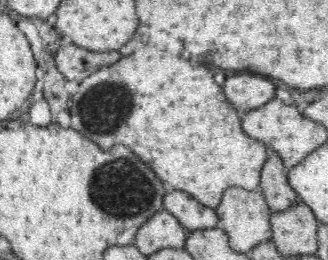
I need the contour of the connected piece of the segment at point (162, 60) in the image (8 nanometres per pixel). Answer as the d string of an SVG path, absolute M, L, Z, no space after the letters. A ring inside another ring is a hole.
M173 35L153 37L149 45L137 47L133 55L123 56L123 59L114 65L99 69L94 75L78 83L71 92L70 100L67 101L67 111L71 116L71 129L99 143L105 151L117 143L127 145L137 157L141 157L155 171L155 175L163 183L173 185L174 190L185 191L201 204L215 210L222 201L225 191L230 188L260 189L261 167L267 161L269 153L261 141L245 134L242 129L241 114L227 101L223 87L215 83L213 75L205 73L203 67L205 63L197 59L193 61L193 57L191 61L183 59L181 55L185 51L183 47L185 45L179 39L173 39ZM171 57L173 59L177 57L179 65L171 63Z

